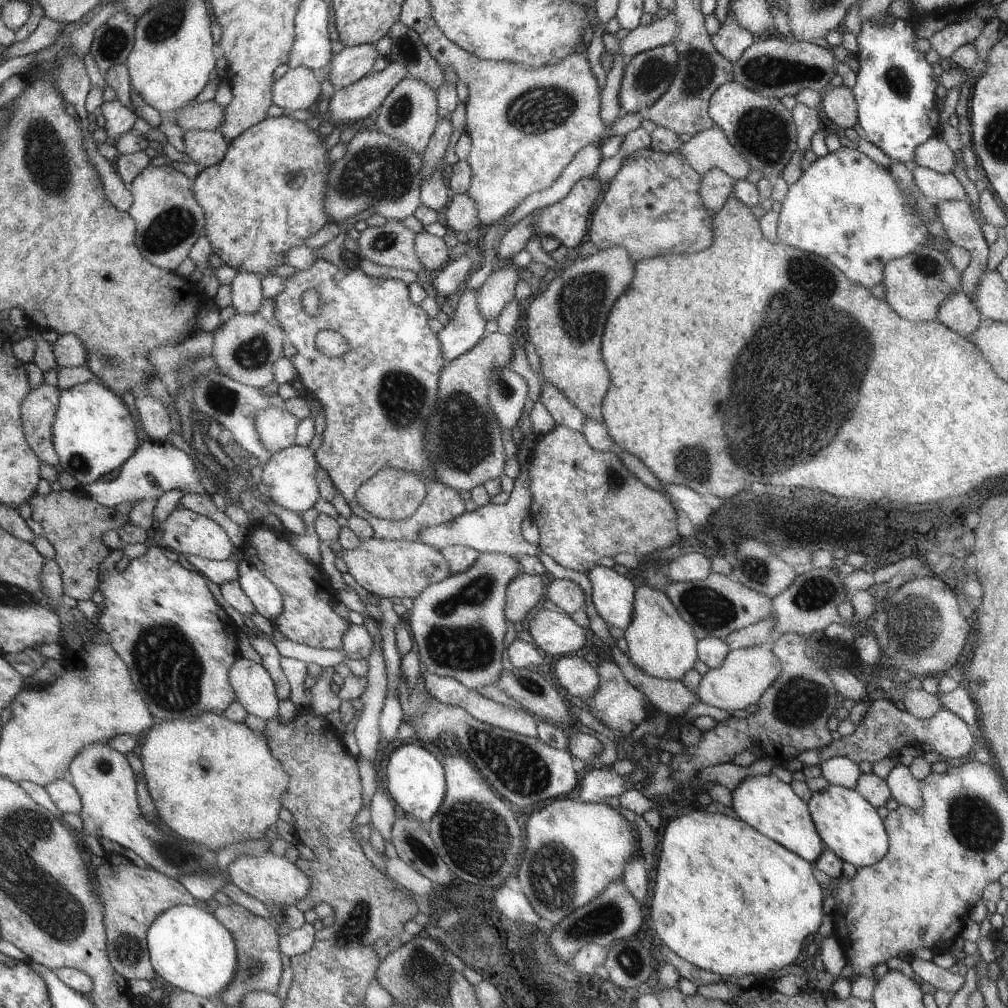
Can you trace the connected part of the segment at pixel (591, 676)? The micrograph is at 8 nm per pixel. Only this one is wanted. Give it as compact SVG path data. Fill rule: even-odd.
M562 656L555 665L553 674L559 684L576 698L588 698L601 686L601 677L584 657Z

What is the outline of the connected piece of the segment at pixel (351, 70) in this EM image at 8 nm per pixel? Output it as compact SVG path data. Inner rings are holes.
M373 44L345 47L329 62L328 80L330 81L327 84L339 89L358 82L373 70L372 66L380 57Z

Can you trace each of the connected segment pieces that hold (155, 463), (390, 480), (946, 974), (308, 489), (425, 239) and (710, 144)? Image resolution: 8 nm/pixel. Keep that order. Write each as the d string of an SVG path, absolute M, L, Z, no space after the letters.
M152 442L142 443L144 448L138 449L128 463L122 468L121 473L110 482L97 480L92 484L85 485L85 489L100 504L107 507L115 507L122 502L138 502L139 500L158 500L164 492L179 490L181 494L202 494L210 493L201 483L200 473L192 457L181 449L177 449L169 442Z
M382 468L372 479L362 484L357 491L357 501L360 508L367 510L371 516L381 518L382 520L402 522L409 519L410 516L418 510L418 507L425 500L428 485L421 476L413 472L404 472L403 470L392 468Z
M912 958L910 963L916 976L920 976L927 986L932 987L932 990L942 989L946 992L955 993L964 986L965 976L953 974L948 969L936 965L933 961Z
M292 445L290 448L273 453L272 458L262 468L261 482L267 486L273 502L300 516L312 508L320 496L318 484L314 478L314 456L306 446Z
M426 231L418 233L416 236L416 249L424 267L431 272L439 272L450 260L450 248L442 237L431 235Z
M716 124L698 132L688 142L682 143L676 153L682 154L701 174L706 174L713 168L719 168L738 181L746 179L752 170L749 160Z

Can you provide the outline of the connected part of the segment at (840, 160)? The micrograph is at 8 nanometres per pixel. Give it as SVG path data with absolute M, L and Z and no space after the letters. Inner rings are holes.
M842 146L826 156L810 158L798 181L789 185L786 198L781 204L777 228L779 242L826 257L851 281L871 290L883 282L885 267L890 260L904 258L916 251L928 234L926 226L920 222L920 218L924 222L926 218L922 212L916 212L914 196L909 196L901 188L901 182L887 167L870 160L866 153L856 148Z

